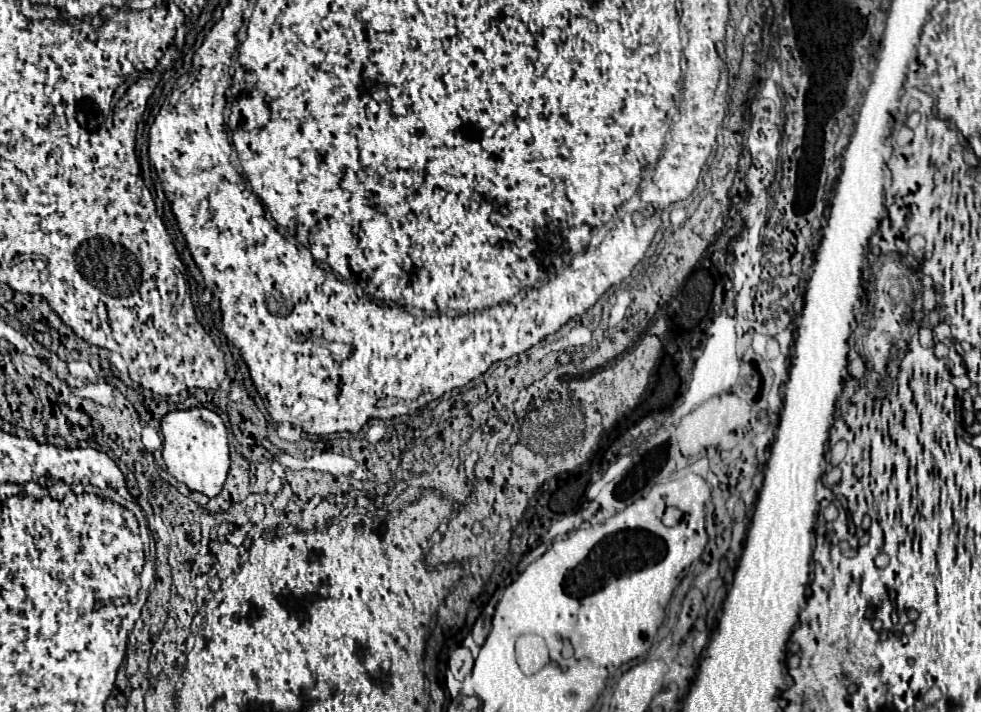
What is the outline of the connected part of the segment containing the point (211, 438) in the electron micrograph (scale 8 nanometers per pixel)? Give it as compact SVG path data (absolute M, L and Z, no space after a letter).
M194 407L186 411L172 411L162 419L164 449L162 457L168 471L192 491L198 491L206 497L216 497L222 491L230 469L228 455L228 431L224 421L210 409Z

